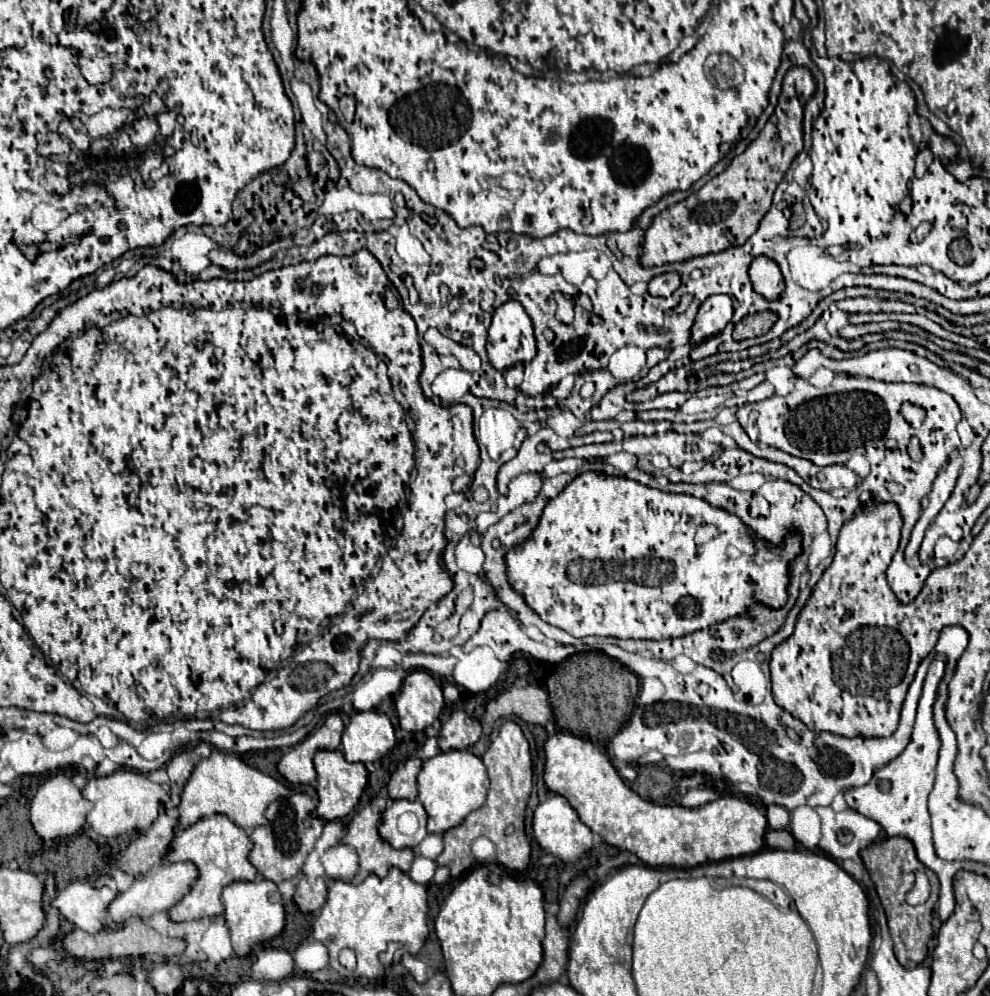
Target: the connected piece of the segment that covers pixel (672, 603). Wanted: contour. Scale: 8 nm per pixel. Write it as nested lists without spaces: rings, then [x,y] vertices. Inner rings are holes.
[[[585,472],[579,474],[571,484],[565,486],[563,492],[559,492],[559,496],[555,496],[553,500],[549,500],[549,504],[545,506],[541,520],[537,522],[537,528],[531,532],[529,540],[525,540],[525,544],[517,544],[517,548],[509,550],[505,554],[505,566],[507,566],[507,578],[509,584],[513,586],[513,590],[517,594],[521,594],[527,602],[527,606],[541,616],[543,622],[557,626],[565,632],[569,632],[575,638],[583,638],[583,636],[613,636],[613,638],[633,638],[633,640],[667,640],[667,638],[681,638],[687,634],[693,634],[697,630],[705,630],[713,624],[719,624],[723,620],[729,620],[731,616],[745,616],[751,606],[755,602],[779,610],[787,604],[787,588],[789,588],[789,564],[803,552],[803,544],[801,544],[801,534],[799,532],[787,532],[785,536],[785,550],[783,556],[779,560],[767,560],[767,562],[757,562],[755,560],[755,546],[751,544],[751,538],[747,534],[743,534],[745,524],[725,512],[723,508],[713,508],[709,502],[689,496],[689,494],[669,494],[669,492],[661,492],[657,488],[649,488],[643,484],[637,484],[635,480],[623,478],[623,476],[607,476],[601,472]],[[701,524],[711,524],[717,528],[717,536],[711,538],[705,544],[695,544],[695,532]]]

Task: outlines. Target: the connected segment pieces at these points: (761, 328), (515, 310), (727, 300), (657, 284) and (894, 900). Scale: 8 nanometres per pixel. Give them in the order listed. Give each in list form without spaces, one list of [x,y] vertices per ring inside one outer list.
[[[769,310],[757,312],[757,314],[749,314],[749,316],[745,316],[741,322],[735,324],[733,338],[735,338],[735,340],[745,340],[745,338],[761,336],[761,334],[765,334],[775,322],[777,322],[777,314],[775,314],[775,312],[769,312]]]
[[[509,300],[495,310],[487,336],[487,354],[497,370],[535,358],[537,342],[533,336],[533,322],[521,302]]]
[[[727,294],[709,296],[697,314],[697,320],[691,328],[691,344],[701,342],[709,336],[719,334],[733,316],[733,298]]]
[[[665,272],[655,276],[649,282],[649,294],[653,296],[671,296],[681,286],[681,276],[677,272]]]
[[[899,836],[897,838],[887,838],[883,842],[871,844],[865,850],[861,850],[861,858],[863,858],[863,862],[865,862],[865,866],[867,866],[869,874],[871,874],[871,880],[875,884],[877,894],[881,898],[881,904],[885,908],[885,914],[887,914],[887,920],[889,920],[891,938],[893,938],[893,944],[895,944],[895,956],[905,968],[915,968],[927,956],[927,950],[929,950],[927,944],[929,944],[929,940],[933,936],[931,920],[933,920],[933,908],[935,908],[935,904],[939,900],[939,890],[935,886],[935,878],[931,876],[931,880],[933,880],[931,898],[925,904],[909,906],[905,902],[905,894],[911,890],[911,886],[915,882],[913,872],[915,870],[927,870],[919,862],[919,858],[915,856],[913,844],[907,838],[899,838]]]

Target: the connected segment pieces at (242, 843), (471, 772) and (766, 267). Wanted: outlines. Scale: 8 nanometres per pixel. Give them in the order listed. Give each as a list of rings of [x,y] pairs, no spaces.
[[[213,814],[209,818],[199,820],[195,826],[189,826],[187,830],[177,832],[173,838],[173,844],[169,844],[169,856],[165,856],[167,862],[193,862],[199,870],[197,880],[191,884],[189,894],[167,910],[167,916],[171,922],[185,922],[185,920],[201,920],[211,916],[221,916],[225,912],[221,904],[221,892],[223,886],[229,886],[237,880],[255,880],[257,870],[249,864],[247,856],[251,852],[251,840],[245,834],[243,828],[235,826],[227,816]]]
[[[449,750],[423,762],[417,776],[419,796],[417,800],[427,810],[427,830],[431,834],[443,834],[445,830],[461,824],[465,816],[485,804],[489,790],[489,776],[483,760],[469,750]]]
[[[759,256],[751,262],[749,276],[753,282],[753,290],[769,300],[779,298],[779,294],[785,288],[785,280],[783,280],[783,274],[781,274],[777,262],[767,256]]]

